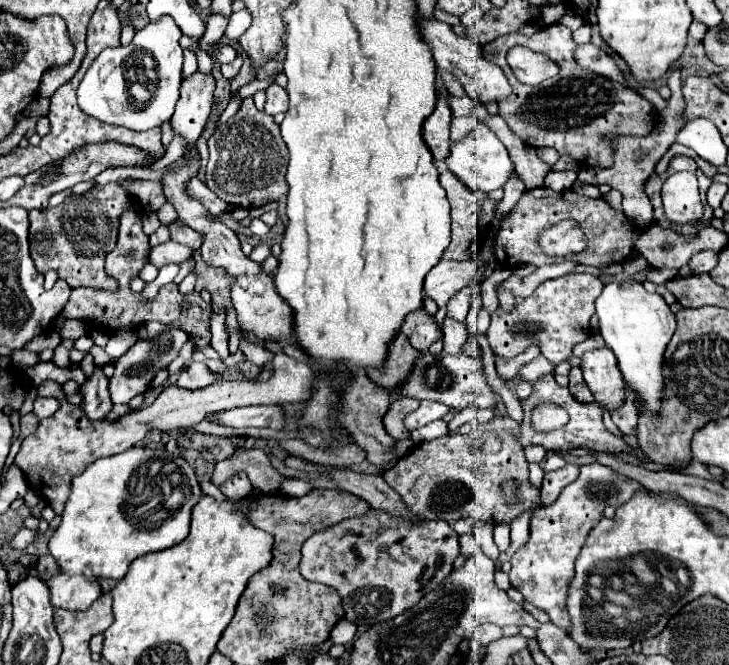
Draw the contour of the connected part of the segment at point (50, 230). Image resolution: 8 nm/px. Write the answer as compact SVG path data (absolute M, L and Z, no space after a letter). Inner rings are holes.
M120 184L94 186L82 196L70 196L64 204L48 210L32 210L30 220L30 256L40 274L56 270L58 278L70 288L90 286L98 290L116 288L104 272L104 258L116 246L120 218L130 204L128 192Z

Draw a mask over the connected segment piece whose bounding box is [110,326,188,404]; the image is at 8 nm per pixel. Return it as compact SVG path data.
M178 326L160 332L156 338L138 340L114 364L114 376L110 380L110 396L112 396L112 402L114 404L128 404L134 396L144 394L150 388L150 382L154 380L156 372L168 368L168 364L178 356L178 352L180 352L180 348L184 346L186 340L188 340L188 334L182 328L178 328Z

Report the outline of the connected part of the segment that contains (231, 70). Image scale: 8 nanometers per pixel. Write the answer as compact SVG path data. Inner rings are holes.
M238 54L234 62L230 62L230 64L222 64L222 68L220 68L222 76L224 76L226 80L232 80L232 78L240 72L240 68L242 68L242 60L244 60L244 58L242 58L242 54Z

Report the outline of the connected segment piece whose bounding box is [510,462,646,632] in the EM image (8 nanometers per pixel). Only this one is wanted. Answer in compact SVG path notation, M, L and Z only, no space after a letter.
M598 462L586 464L580 468L580 476L568 484L558 500L546 508L538 508L530 522L530 540L522 546L510 560L510 582L516 590L524 594L524 600L544 610L552 624L562 630L570 630L572 622L566 610L568 586L574 580L574 562L586 542L590 530L600 522L606 506L622 506L626 504L636 490L646 490L636 480L620 476L608 466Z

